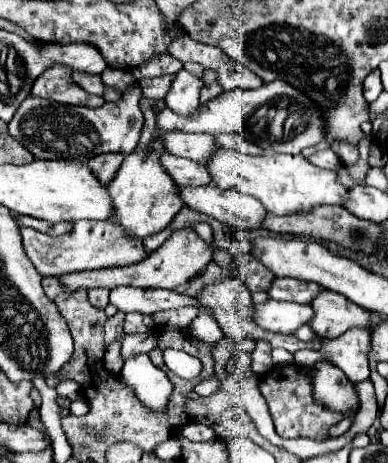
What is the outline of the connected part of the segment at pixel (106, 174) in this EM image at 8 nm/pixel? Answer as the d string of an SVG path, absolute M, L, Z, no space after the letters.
M99 154L97 158L89 160L89 168L95 174L95 178L103 186L107 186L113 180L113 176L115 176L117 168L121 166L123 158L125 158L125 154Z

